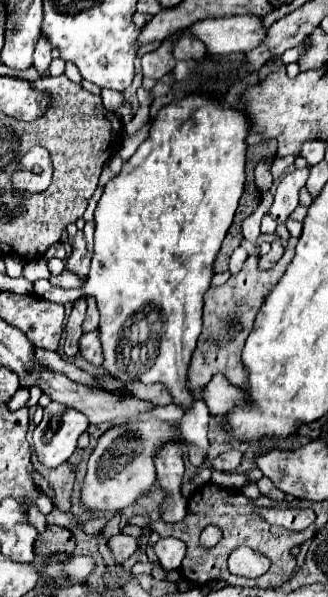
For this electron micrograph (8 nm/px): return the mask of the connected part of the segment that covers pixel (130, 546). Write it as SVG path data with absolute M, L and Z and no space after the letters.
M117 534L117 536L111 536L107 540L107 546L113 552L115 562L123 564L125 560L129 560L131 552L135 552L135 538L133 536L125 536L125 534Z

